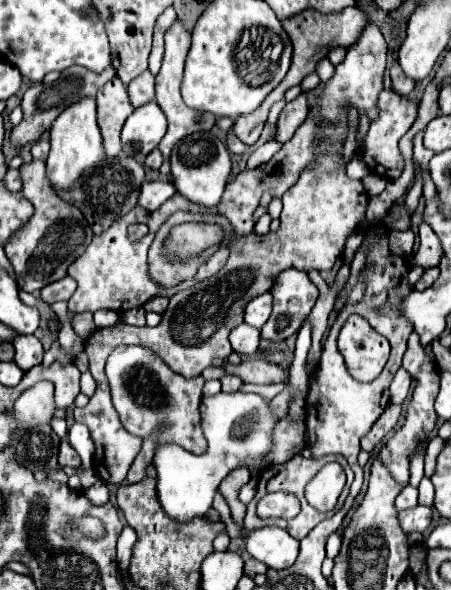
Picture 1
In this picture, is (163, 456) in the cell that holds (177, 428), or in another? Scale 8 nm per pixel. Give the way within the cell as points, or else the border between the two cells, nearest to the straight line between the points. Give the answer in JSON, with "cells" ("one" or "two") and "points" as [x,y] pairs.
{"cells":"two","points":[[151,464],[151,456],[153,456],[153,450],[156,448],[157,444],[176,444],[186,449],[186,451],[196,454]]}

